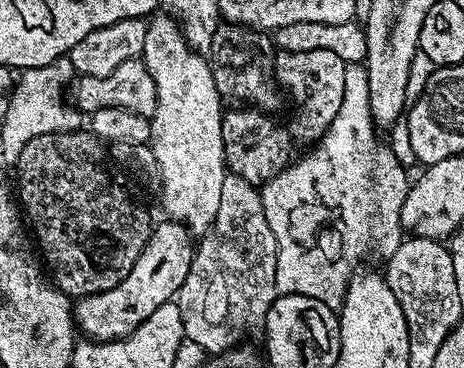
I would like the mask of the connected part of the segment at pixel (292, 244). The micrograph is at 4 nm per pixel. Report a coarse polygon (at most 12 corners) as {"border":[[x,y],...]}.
{"border":[[366,68],[308,157],[262,186],[280,294],[342,310],[408,170]]}

